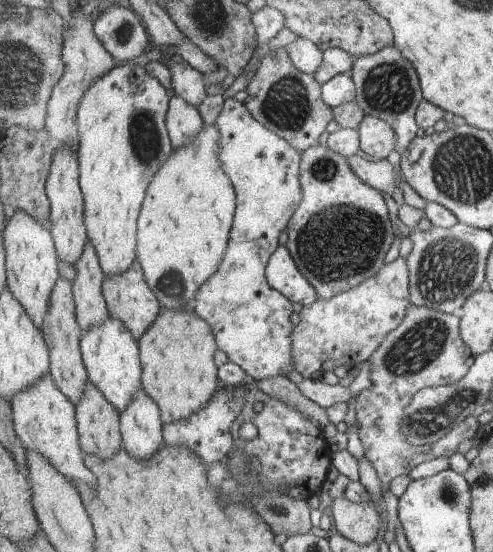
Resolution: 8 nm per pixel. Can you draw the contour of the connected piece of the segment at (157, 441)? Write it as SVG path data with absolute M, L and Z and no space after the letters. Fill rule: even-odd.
M143 387L121 412L123 446L138 458L152 458L165 442L161 408Z

